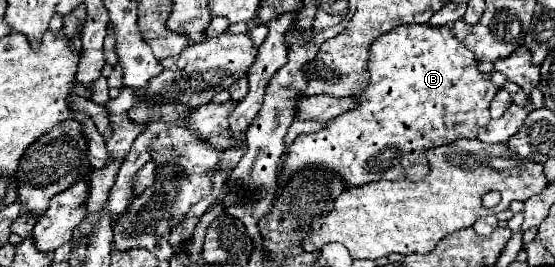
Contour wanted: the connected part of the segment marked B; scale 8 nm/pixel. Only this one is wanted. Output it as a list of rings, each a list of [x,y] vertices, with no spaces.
[[[407,24],[393,28],[369,46],[367,72],[369,84],[359,94],[351,96],[357,102],[355,108],[325,122],[323,130],[301,134],[293,144],[289,144],[283,154],[285,166],[279,172],[275,194],[279,194],[283,186],[305,168],[333,172],[343,178],[345,186],[361,186],[373,180],[421,180],[427,174],[425,152],[459,138],[477,138],[479,128],[487,126],[491,120],[489,104],[499,90],[489,74],[477,70],[473,54],[453,36],[449,26]]]

